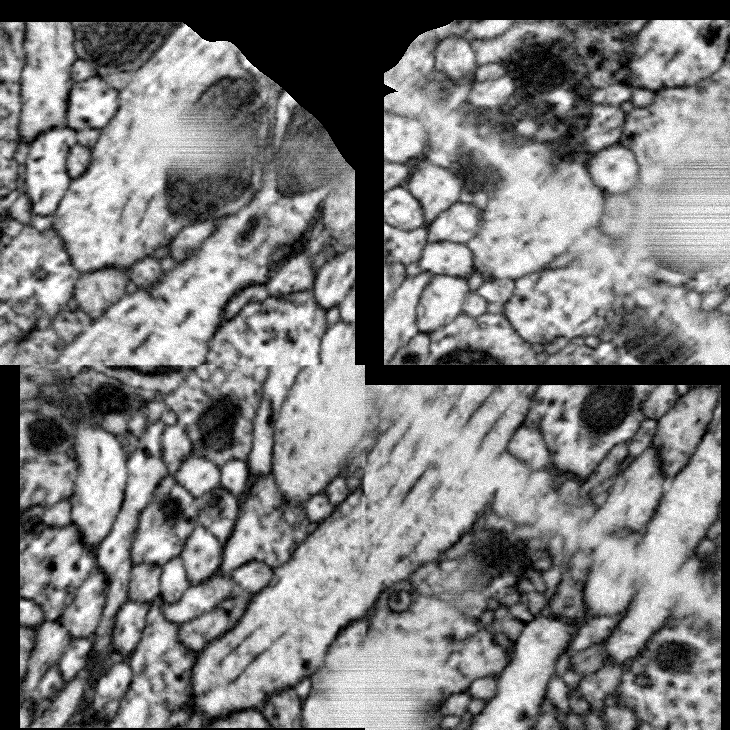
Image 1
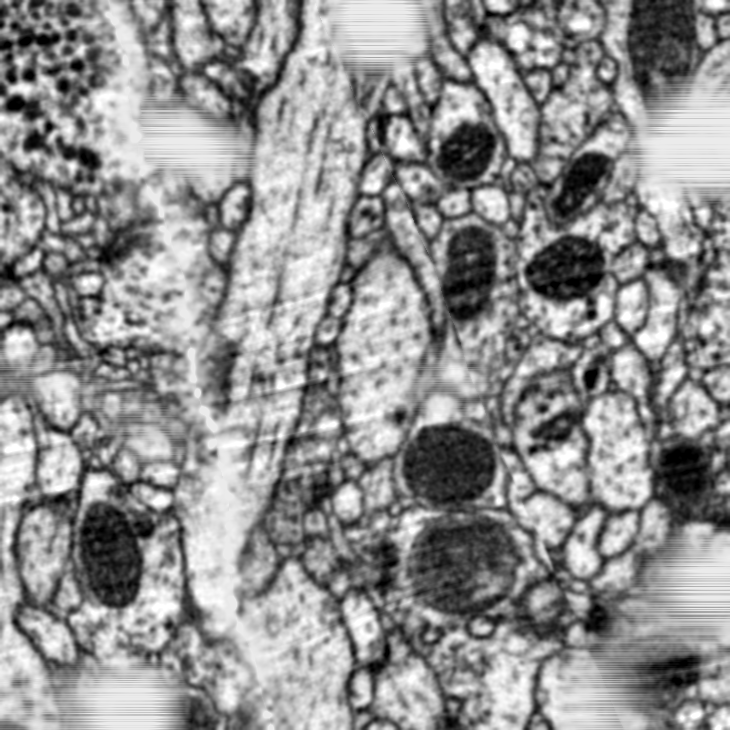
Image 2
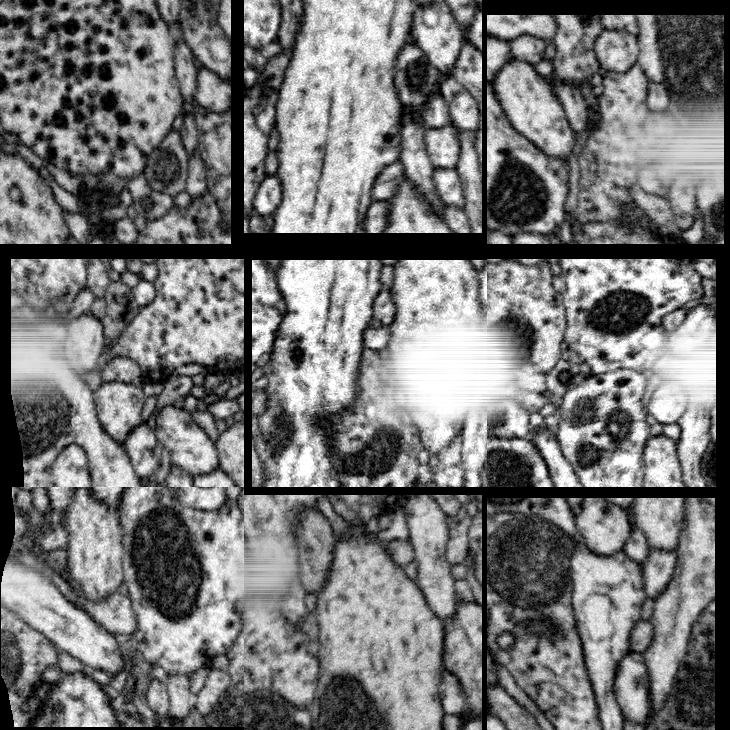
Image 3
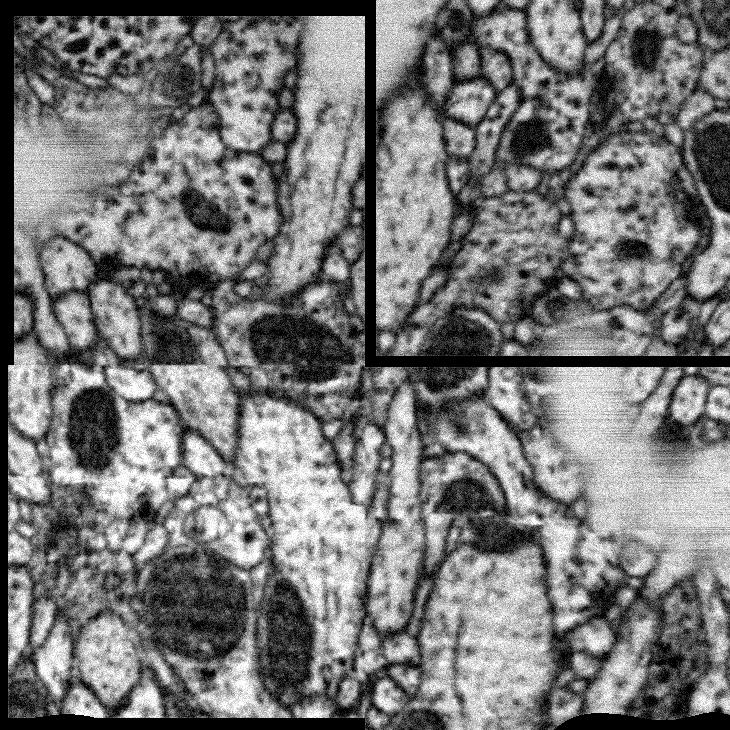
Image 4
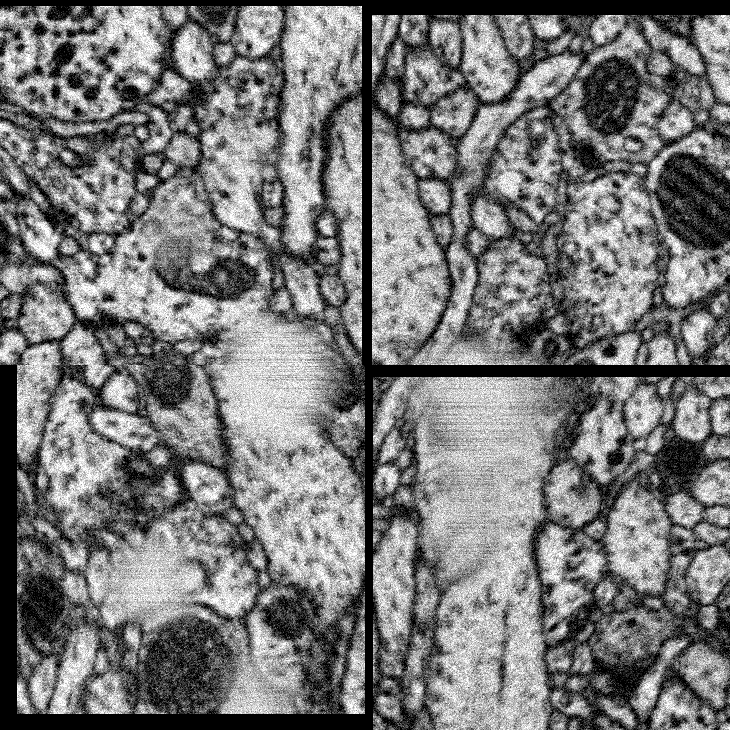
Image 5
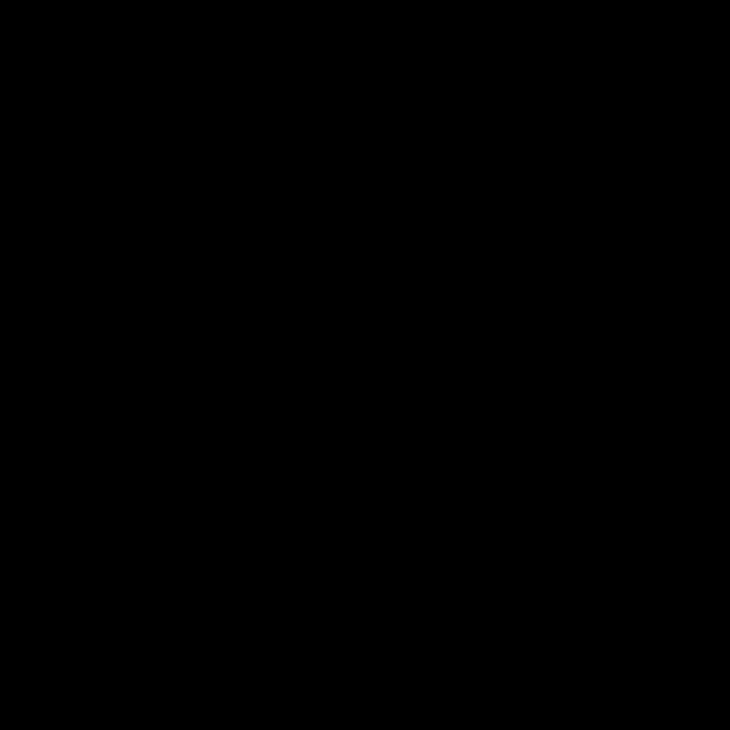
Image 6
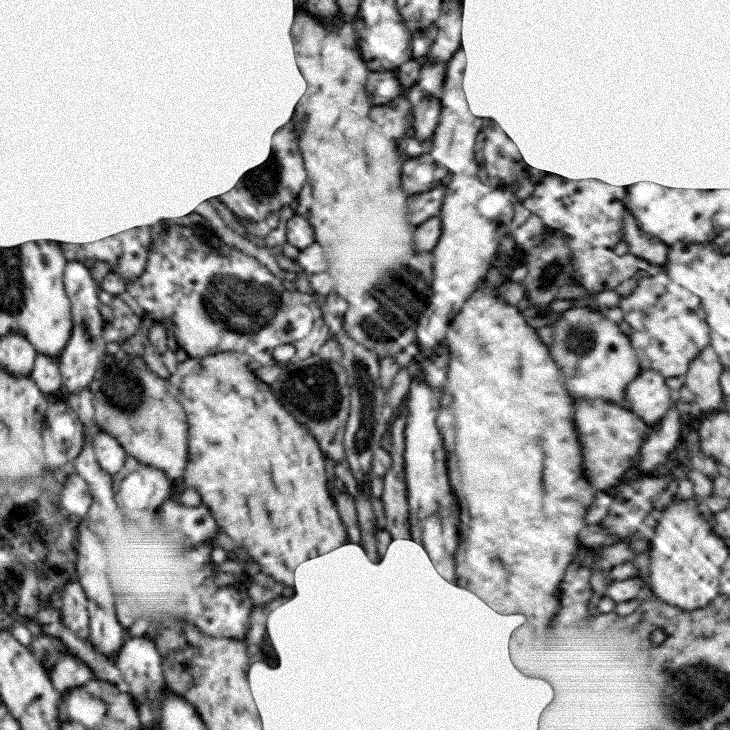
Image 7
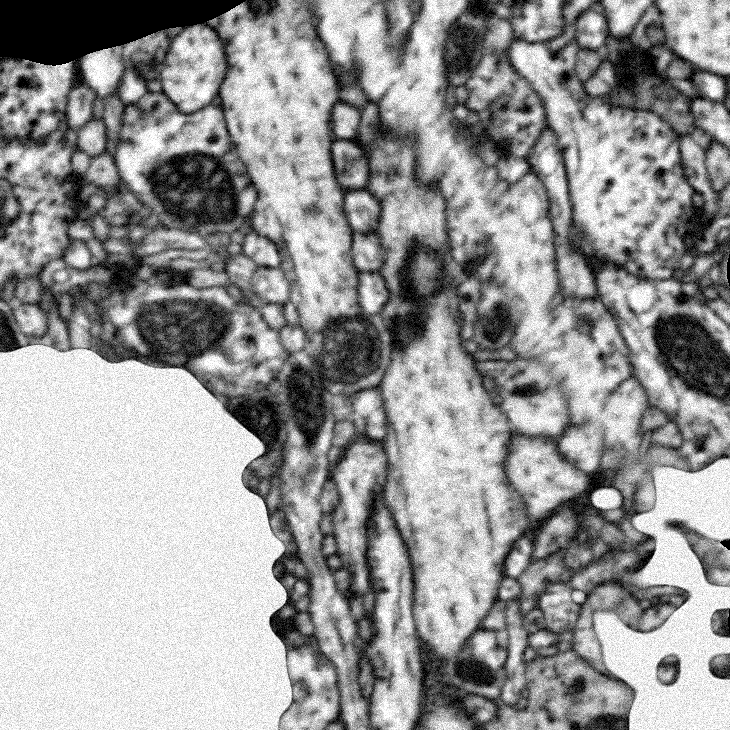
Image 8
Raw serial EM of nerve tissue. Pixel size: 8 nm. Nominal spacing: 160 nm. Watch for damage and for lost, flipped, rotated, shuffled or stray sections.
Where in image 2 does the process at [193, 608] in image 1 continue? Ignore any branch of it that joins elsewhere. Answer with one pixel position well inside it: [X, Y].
[379, 172]

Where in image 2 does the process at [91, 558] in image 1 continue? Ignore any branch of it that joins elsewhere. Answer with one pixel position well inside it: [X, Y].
[534, 39]

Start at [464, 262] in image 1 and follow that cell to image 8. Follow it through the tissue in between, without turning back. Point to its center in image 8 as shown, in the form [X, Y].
[581, 446]

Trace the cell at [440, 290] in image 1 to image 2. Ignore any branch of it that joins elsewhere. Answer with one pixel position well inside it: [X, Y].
[631, 304]

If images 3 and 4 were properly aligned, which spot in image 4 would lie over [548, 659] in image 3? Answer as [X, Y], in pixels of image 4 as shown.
[490, 622]

